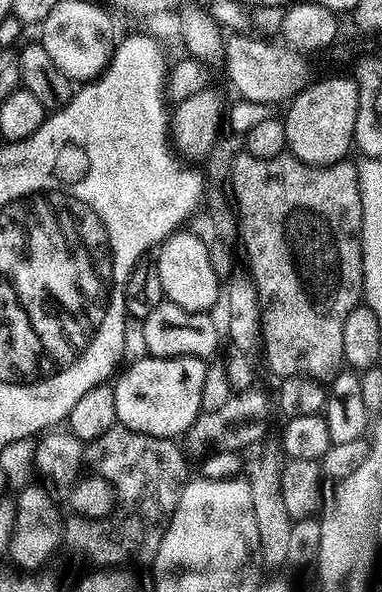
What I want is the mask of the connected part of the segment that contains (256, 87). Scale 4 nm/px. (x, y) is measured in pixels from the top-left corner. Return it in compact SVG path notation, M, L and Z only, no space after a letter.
M259 35L251 36L229 36L224 43L223 68L228 69L228 81L240 92L237 94L243 100L272 107L275 106L275 101L281 101L281 103L291 101L306 86L312 84L314 74L308 70L309 58L301 50Z

